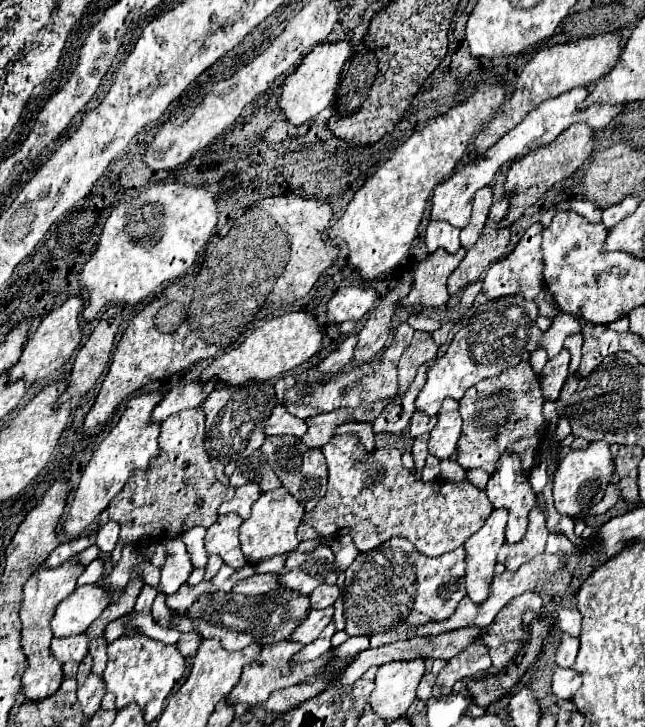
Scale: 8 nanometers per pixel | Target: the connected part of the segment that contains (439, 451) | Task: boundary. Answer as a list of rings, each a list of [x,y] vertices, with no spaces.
[[[446,399],[438,413],[438,423],[430,433],[428,453],[438,459],[448,459],[456,451],[460,429],[462,429],[462,419],[458,413],[458,401]]]

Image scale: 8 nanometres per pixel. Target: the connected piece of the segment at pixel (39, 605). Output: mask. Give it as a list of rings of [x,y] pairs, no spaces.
[[[70,557],[66,563],[62,563],[56,569],[46,569],[38,567],[30,579],[24,585],[24,597],[20,605],[20,621],[22,621],[22,649],[28,659],[28,667],[22,675],[22,695],[26,701],[42,701],[56,693],[62,681],[62,663],[56,661],[50,653],[50,641],[52,641],[52,631],[50,631],[50,621],[54,617],[54,611],[60,601],[64,601],[74,589],[76,589],[76,579],[84,567],[80,567],[74,557]]]

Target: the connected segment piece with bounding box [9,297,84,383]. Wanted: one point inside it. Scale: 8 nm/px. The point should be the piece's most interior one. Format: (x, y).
(52, 344)

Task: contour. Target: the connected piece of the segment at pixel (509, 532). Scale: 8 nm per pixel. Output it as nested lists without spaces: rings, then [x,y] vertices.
[[[504,453],[498,463],[496,463],[496,471],[490,475],[490,481],[486,485],[486,495],[490,499],[490,503],[496,509],[506,509],[508,511],[508,525],[506,525],[506,543],[518,543],[524,533],[526,533],[526,525],[528,525],[528,511],[532,509],[532,505],[536,505],[536,495],[528,483],[528,477],[524,475],[524,469],[520,465],[520,457],[516,453]]]

